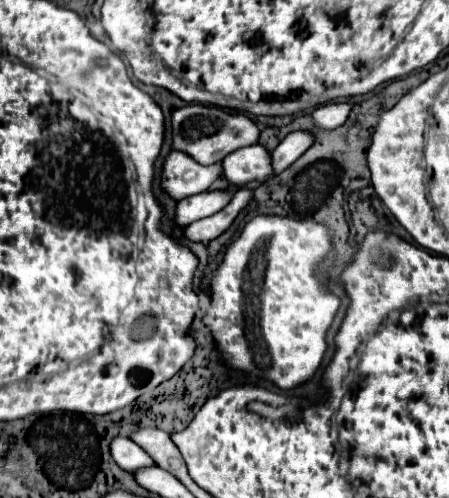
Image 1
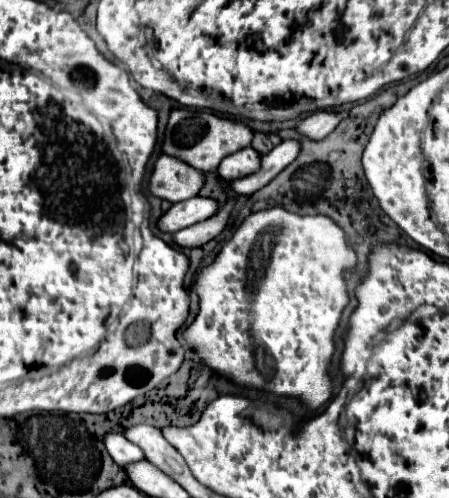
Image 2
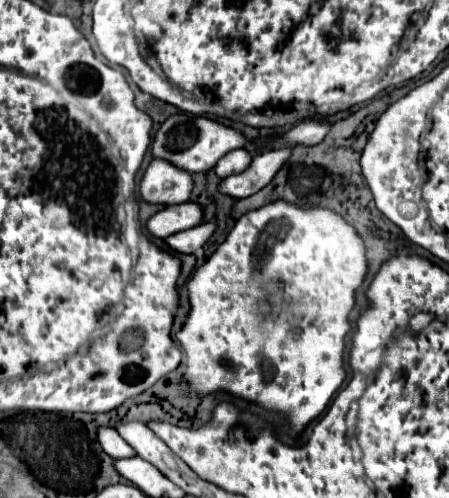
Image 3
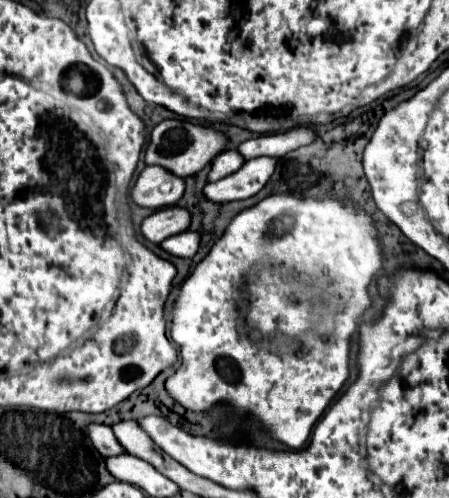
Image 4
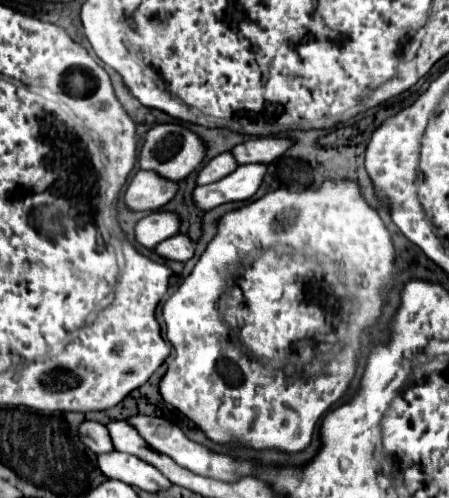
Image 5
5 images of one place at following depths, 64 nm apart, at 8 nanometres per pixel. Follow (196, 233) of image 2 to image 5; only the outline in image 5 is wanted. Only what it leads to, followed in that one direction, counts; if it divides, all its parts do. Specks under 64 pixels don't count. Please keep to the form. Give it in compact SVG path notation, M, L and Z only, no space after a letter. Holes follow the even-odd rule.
M176 234L172 238L166 238L154 248L154 254L158 254L164 260L176 260L186 262L194 254L194 242L186 234Z

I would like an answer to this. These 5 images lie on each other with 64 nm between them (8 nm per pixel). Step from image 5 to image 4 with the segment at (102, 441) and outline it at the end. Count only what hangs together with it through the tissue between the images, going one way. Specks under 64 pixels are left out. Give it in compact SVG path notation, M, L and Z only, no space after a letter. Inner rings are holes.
M90 424L86 428L86 434L92 442L92 446L102 454L102 456L118 456L124 452L124 448L120 448L114 432L110 426L104 424Z

